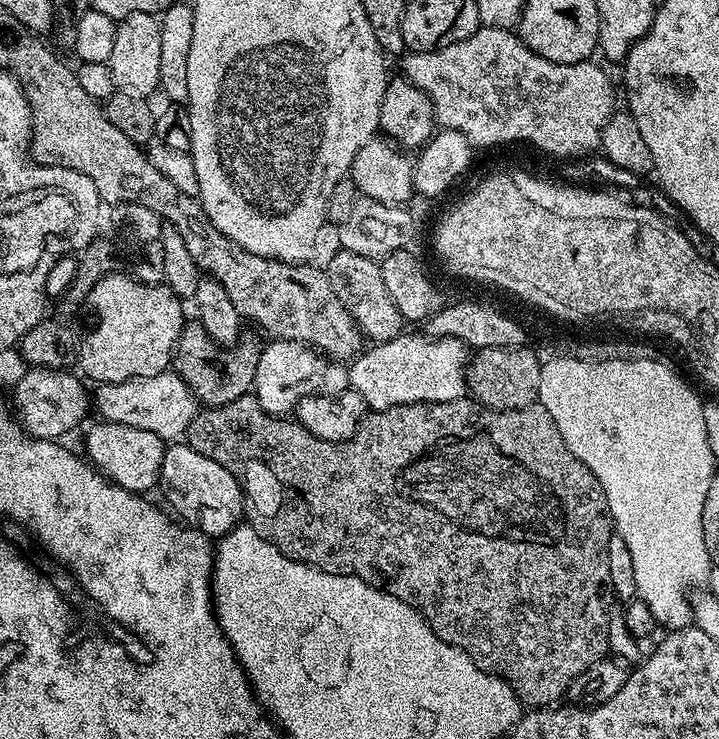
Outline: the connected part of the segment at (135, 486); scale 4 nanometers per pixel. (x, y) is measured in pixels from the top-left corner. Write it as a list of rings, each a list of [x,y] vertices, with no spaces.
[[[96,422],[84,440],[84,448],[90,463],[112,483],[126,490],[148,494],[160,483],[166,442],[158,438],[158,434],[150,434],[150,430],[138,430],[135,426],[122,426],[118,422]]]

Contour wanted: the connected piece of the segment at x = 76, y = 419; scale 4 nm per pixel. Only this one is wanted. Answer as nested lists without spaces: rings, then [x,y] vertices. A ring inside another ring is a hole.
[[[29,367],[22,382],[11,389],[11,407],[18,413],[24,431],[33,440],[59,441],[64,438],[60,436],[74,431],[83,422],[88,408],[90,412],[90,392],[84,389],[85,381],[79,375],[71,376],[70,373],[58,368]]]

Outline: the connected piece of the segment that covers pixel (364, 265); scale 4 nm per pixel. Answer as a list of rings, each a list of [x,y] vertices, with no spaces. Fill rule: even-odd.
[[[336,250],[326,263],[326,271],[334,294],[338,294],[338,302],[346,306],[361,337],[368,339],[369,336],[369,341],[381,344],[401,335],[403,328],[400,327],[405,327],[406,321],[398,306],[394,306],[394,298],[390,298],[386,282],[382,282],[382,270],[377,261],[362,258],[362,254]]]

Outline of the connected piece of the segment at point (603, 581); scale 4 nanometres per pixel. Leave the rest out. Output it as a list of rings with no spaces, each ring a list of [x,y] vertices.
[[[248,393],[236,398],[234,402],[226,403],[225,406],[217,408],[204,408],[197,411],[196,417],[192,420],[192,426],[186,433],[186,443],[193,450],[201,452],[202,455],[210,456],[218,466],[222,466],[227,472],[230,471],[230,464],[234,464],[236,460],[240,462],[240,470],[244,468],[244,464],[262,464],[264,468],[272,468],[288,486],[286,492],[286,500],[284,506],[288,506],[290,500],[290,508],[294,508],[294,512],[286,512],[284,510],[284,530],[274,530],[270,536],[274,538],[276,549],[282,554],[286,554],[291,560],[297,560],[303,564],[311,564],[313,568],[321,568],[323,572],[333,572],[334,574],[342,574],[343,576],[357,576],[362,578],[367,584],[377,588],[383,588],[389,592],[394,598],[398,598],[402,602],[409,604],[414,610],[418,610],[422,614],[422,618],[434,630],[434,634],[438,634],[438,638],[447,644],[453,644],[455,648],[460,648],[469,656],[476,665],[484,672],[489,672],[491,676],[497,676],[499,680],[504,680],[510,690],[514,690],[514,694],[520,700],[521,705],[527,706],[529,709],[535,710],[538,708],[546,708],[557,703],[559,696],[563,697],[568,690],[568,684],[574,678],[578,678],[578,674],[582,674],[582,670],[590,670],[590,666],[594,666],[594,662],[605,659],[609,655],[607,627],[610,624],[610,618],[614,614],[614,595],[610,580],[609,563],[607,561],[607,547],[610,540],[614,536],[614,525],[612,523],[612,515],[608,512],[608,503],[606,502],[606,494],[602,490],[602,486],[598,482],[598,478],[594,478],[594,474],[582,462],[578,462],[578,458],[574,458],[574,454],[570,454],[570,446],[566,446],[566,442],[562,442],[562,434],[558,434],[558,426],[554,426],[554,418],[550,418],[550,414],[542,407],[539,402],[531,404],[529,408],[522,410],[506,410],[505,412],[495,412],[493,408],[486,408],[482,404],[477,404],[471,398],[461,398],[451,400],[450,402],[434,402],[433,404],[399,404],[393,408],[382,408],[372,410],[364,417],[364,421],[358,426],[358,430],[348,440],[342,442],[326,442],[318,439],[316,435],[310,434],[305,427],[302,427],[300,422],[287,417],[279,417],[269,414],[262,410],[261,404],[258,402],[254,394]]]

